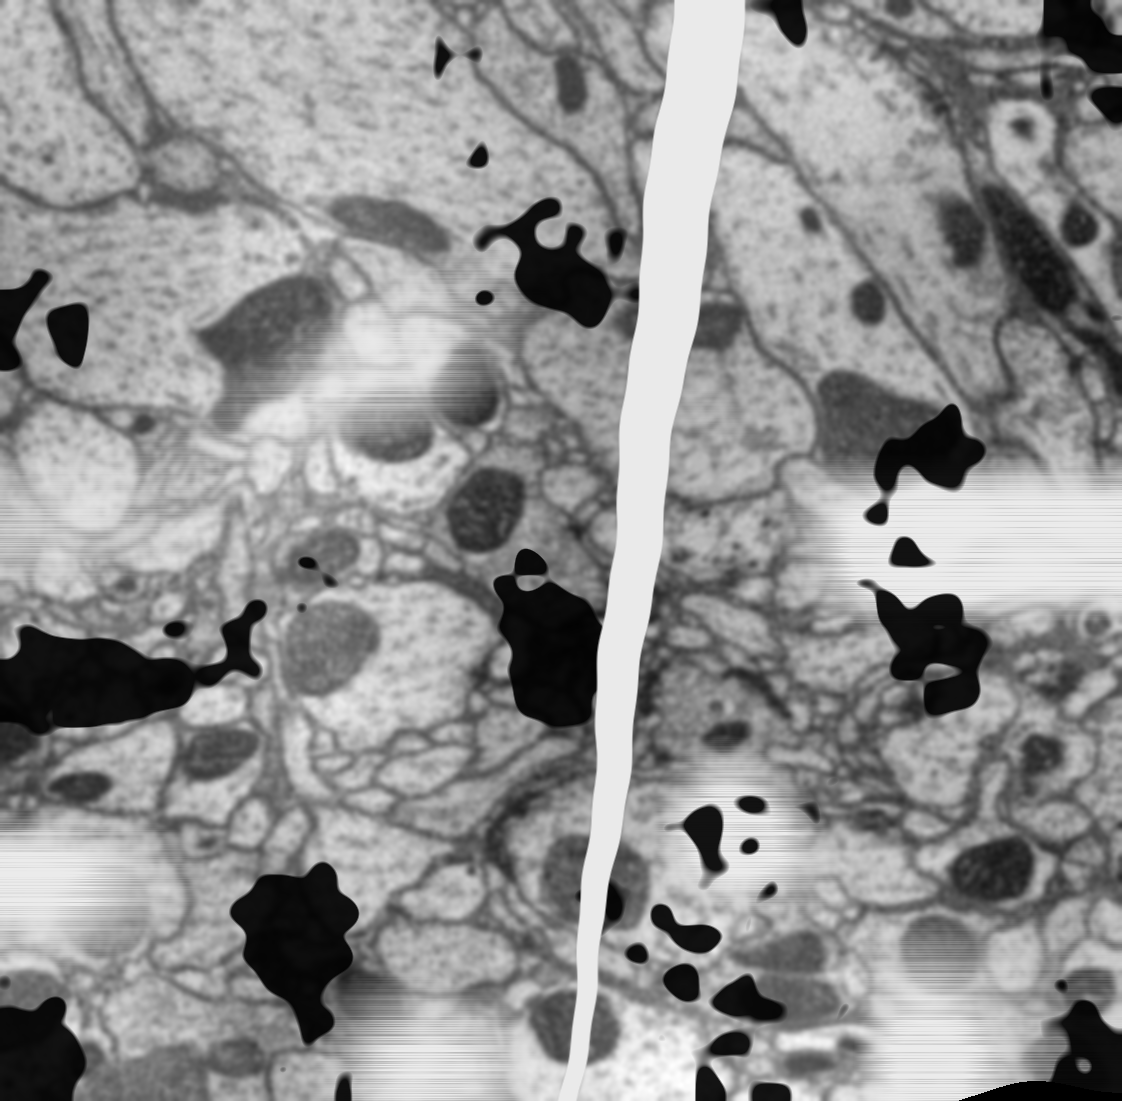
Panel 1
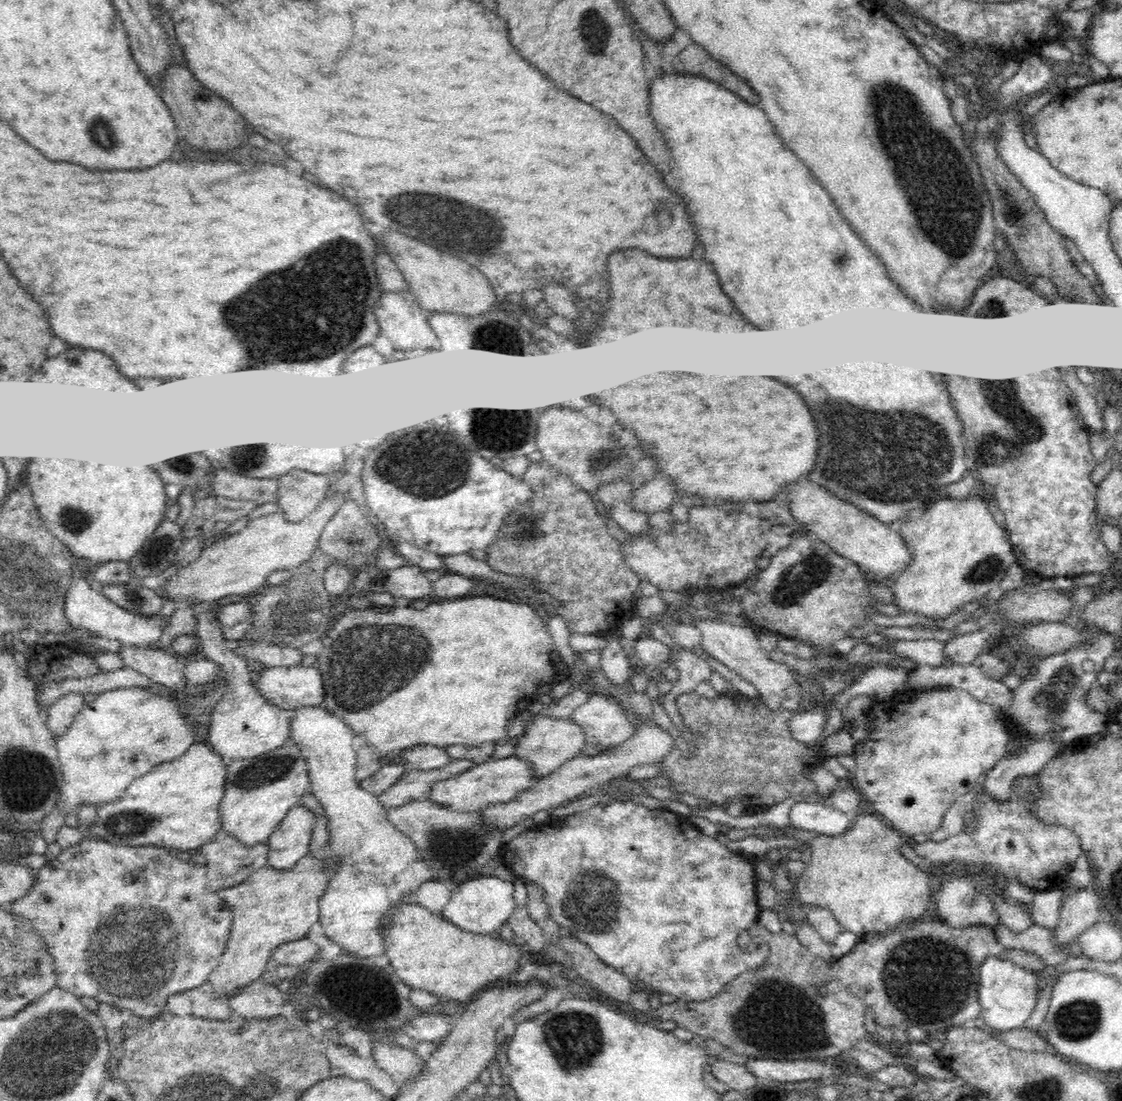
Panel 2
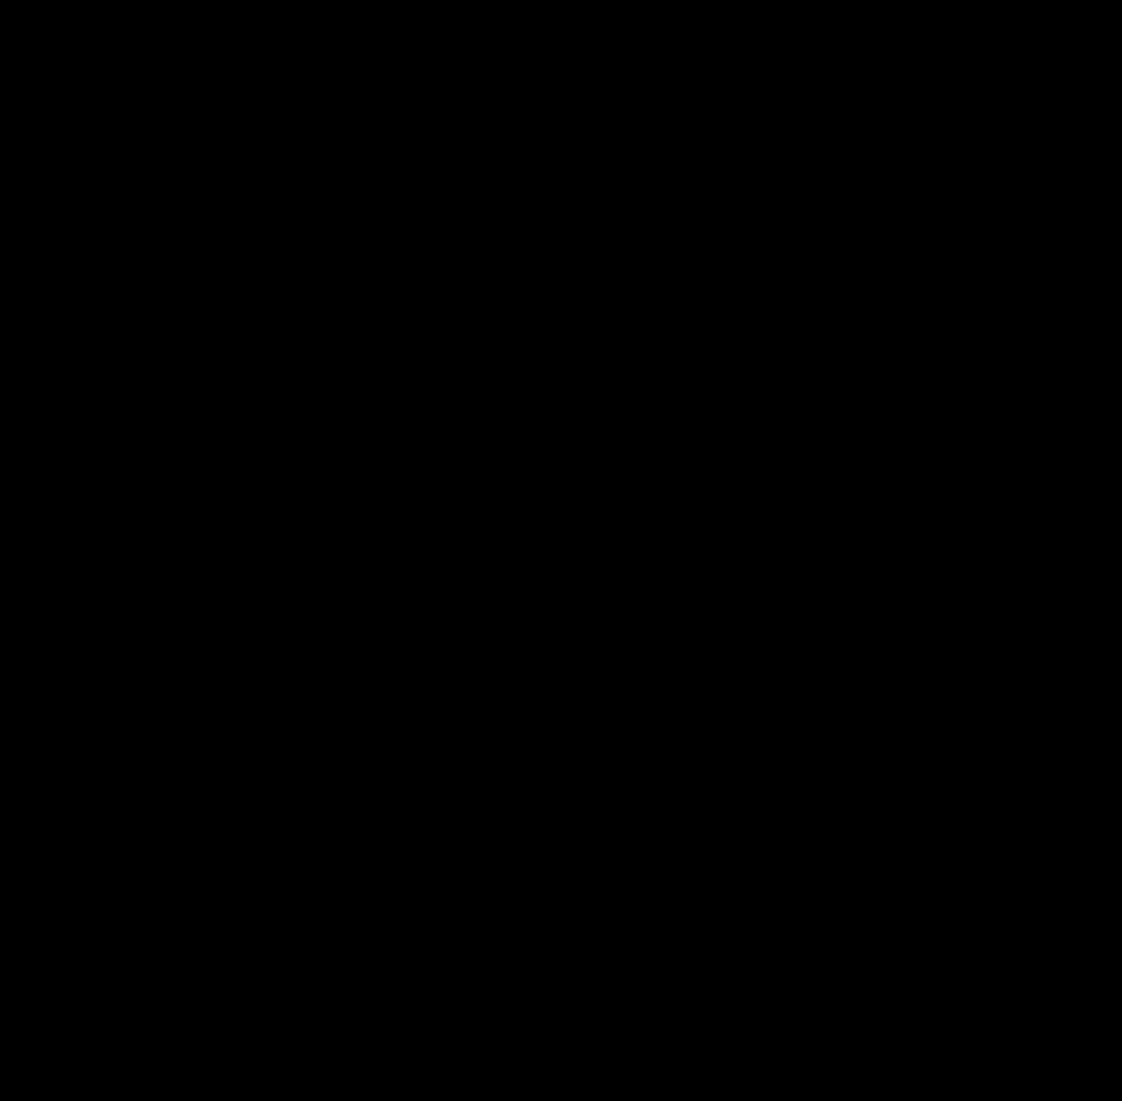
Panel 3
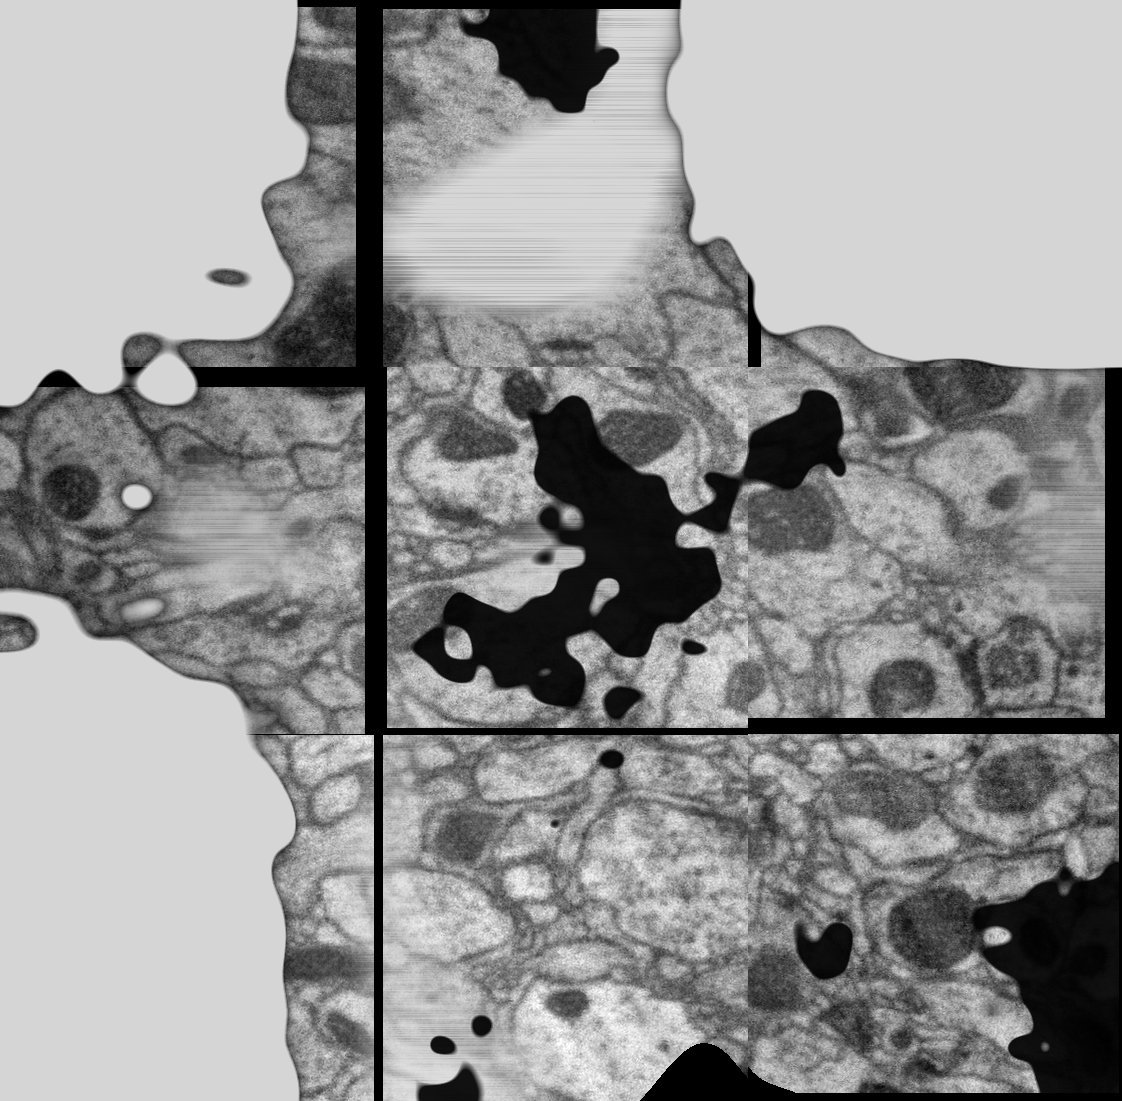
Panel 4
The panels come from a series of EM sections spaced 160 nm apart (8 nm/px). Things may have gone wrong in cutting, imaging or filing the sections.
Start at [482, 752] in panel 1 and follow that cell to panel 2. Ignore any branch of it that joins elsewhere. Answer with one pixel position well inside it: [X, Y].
[549, 742]

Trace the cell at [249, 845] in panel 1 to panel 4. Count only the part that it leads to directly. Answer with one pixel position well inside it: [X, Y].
[338, 795]

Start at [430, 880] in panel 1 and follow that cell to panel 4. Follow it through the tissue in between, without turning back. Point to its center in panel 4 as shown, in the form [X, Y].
[526, 882]

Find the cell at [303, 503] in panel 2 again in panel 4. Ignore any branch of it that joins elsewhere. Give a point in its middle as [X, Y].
[319, 467]

